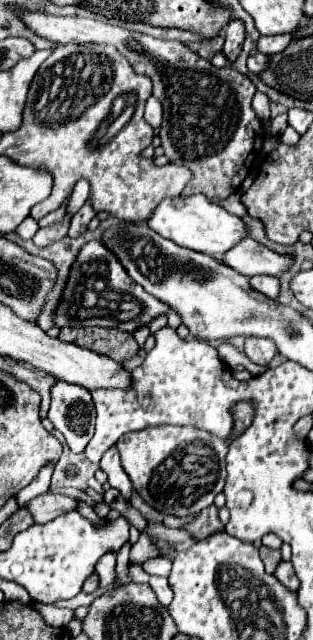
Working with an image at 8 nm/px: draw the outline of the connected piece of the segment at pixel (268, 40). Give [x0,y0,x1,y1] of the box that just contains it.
[258,33,292,55]

